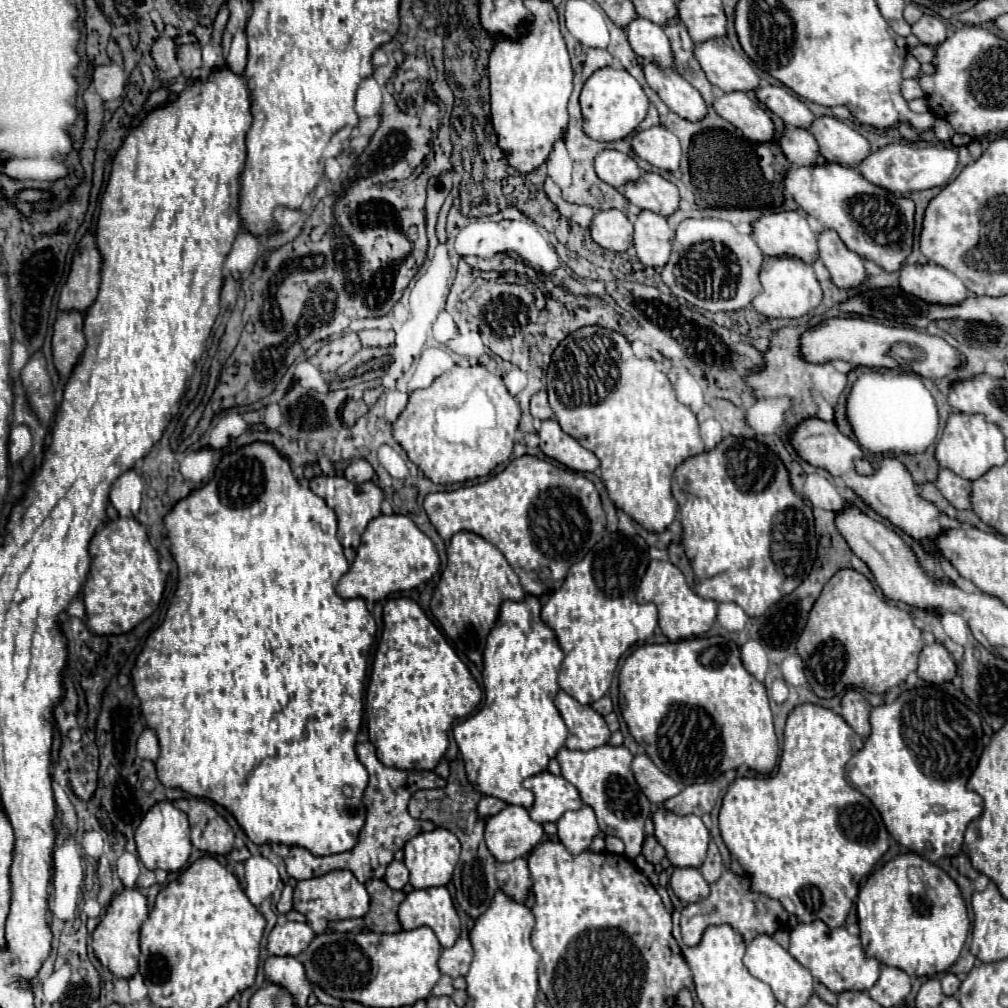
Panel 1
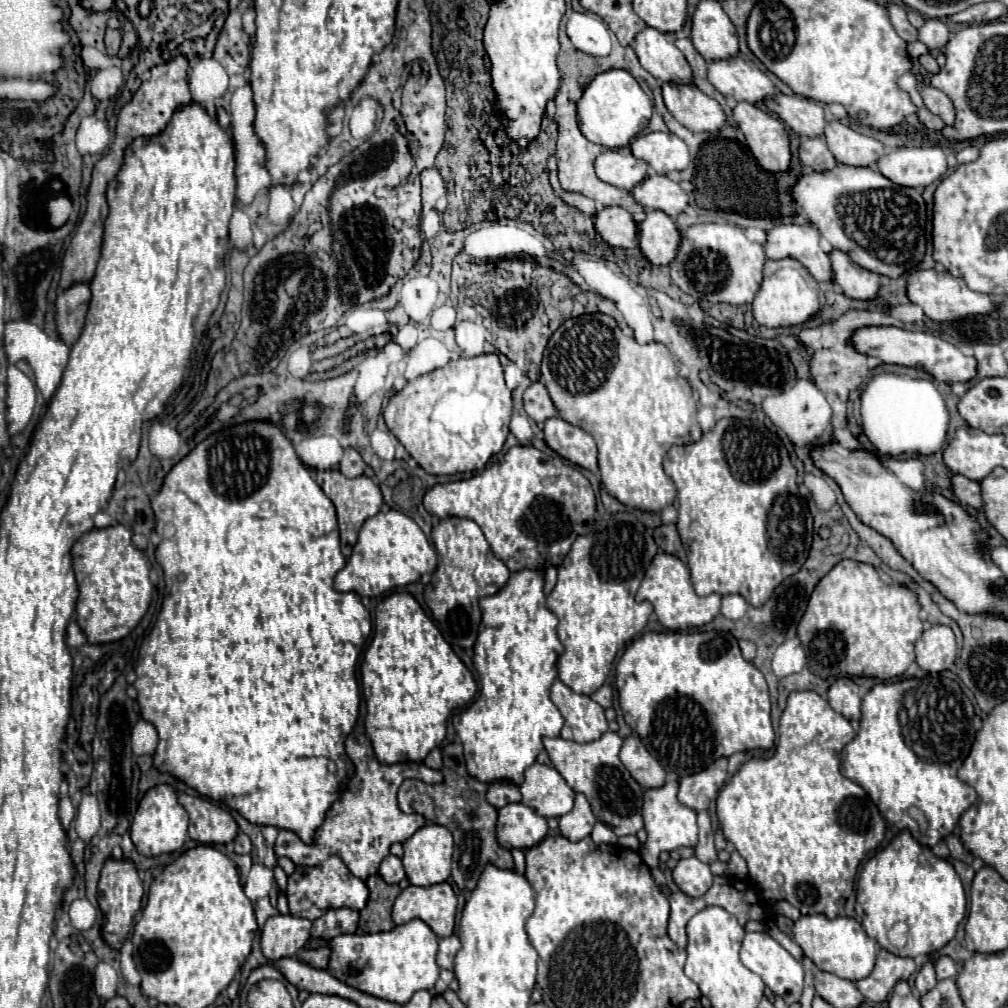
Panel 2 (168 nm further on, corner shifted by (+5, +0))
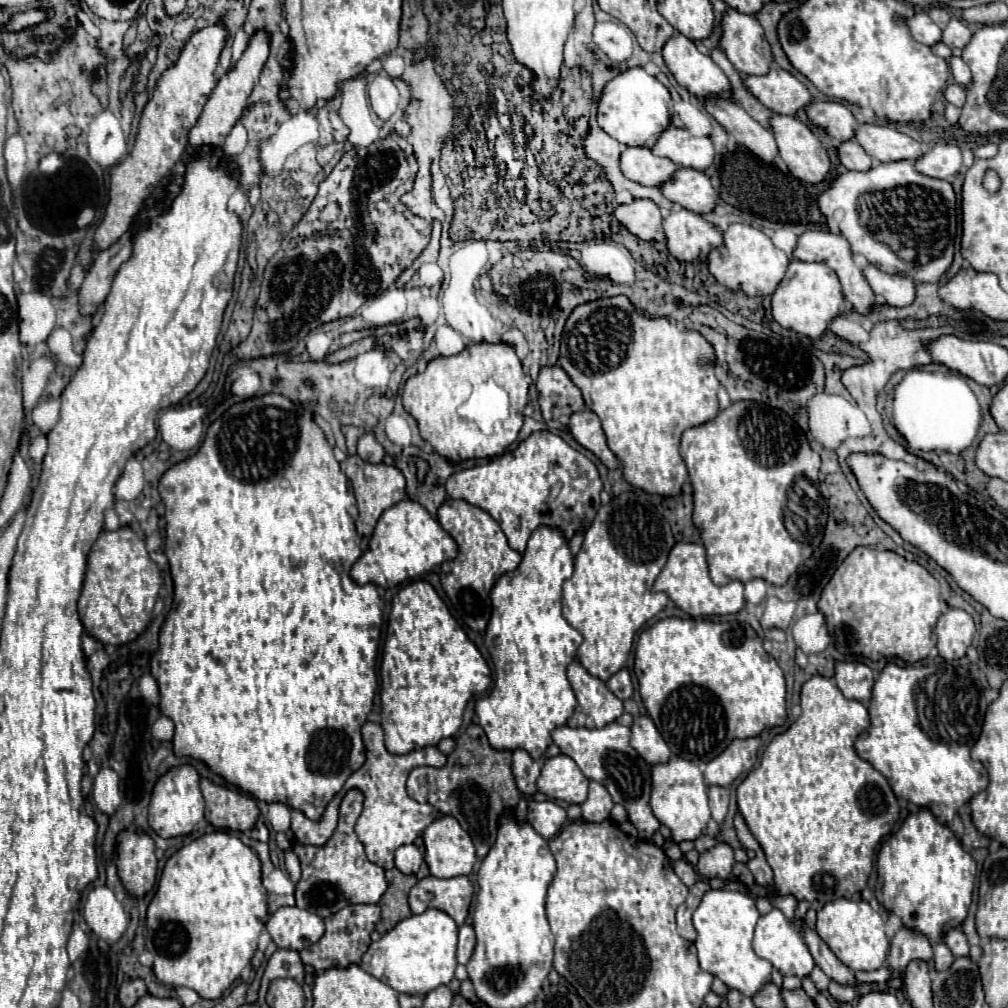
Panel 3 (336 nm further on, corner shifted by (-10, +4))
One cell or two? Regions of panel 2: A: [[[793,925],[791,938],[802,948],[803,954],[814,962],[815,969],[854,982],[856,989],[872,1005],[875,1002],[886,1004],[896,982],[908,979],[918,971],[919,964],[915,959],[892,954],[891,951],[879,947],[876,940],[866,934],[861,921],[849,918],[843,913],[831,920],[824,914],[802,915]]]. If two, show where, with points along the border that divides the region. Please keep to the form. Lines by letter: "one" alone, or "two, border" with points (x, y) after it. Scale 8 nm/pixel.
A: two, border (879, 947), (871, 971), (865, 977), (853, 981)

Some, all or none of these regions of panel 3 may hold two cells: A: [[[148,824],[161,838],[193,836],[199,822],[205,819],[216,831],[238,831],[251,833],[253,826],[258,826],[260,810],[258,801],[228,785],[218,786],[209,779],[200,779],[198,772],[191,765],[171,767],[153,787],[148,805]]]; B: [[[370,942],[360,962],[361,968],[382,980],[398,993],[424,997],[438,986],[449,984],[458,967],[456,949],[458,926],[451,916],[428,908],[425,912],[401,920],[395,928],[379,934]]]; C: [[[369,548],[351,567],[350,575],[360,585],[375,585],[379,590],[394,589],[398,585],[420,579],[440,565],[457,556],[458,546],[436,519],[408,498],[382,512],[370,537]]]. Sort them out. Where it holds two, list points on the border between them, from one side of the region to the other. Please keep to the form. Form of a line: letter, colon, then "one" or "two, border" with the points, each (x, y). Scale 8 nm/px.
A: two, border (200, 779), (199, 789), (204, 801), (204, 818)
B: one
C: one

